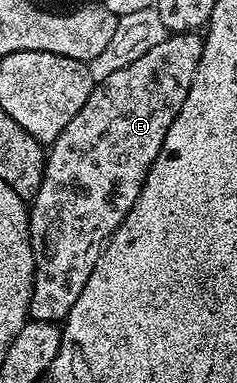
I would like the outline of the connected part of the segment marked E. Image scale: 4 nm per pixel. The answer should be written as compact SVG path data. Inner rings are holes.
M168 34L167 39L147 53L141 53L131 64L94 84L89 101L81 105L77 117L73 117L50 144L43 164L43 180L39 192L30 200L27 216L35 262L31 319L59 323L66 319L69 309L73 309L73 301L81 297L81 289L85 289L85 281L89 281L97 257L111 240L111 234L123 224L129 209L133 209L145 185L145 177L153 161L157 161L157 153L161 153L169 125L173 125L173 117L177 117L181 105L185 105L185 96L189 93L189 85L193 85L193 73L197 73L202 52L202 34Z

